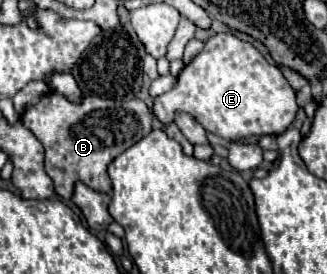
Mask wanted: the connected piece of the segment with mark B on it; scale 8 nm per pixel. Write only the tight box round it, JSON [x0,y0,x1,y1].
[23,92,153,200]

